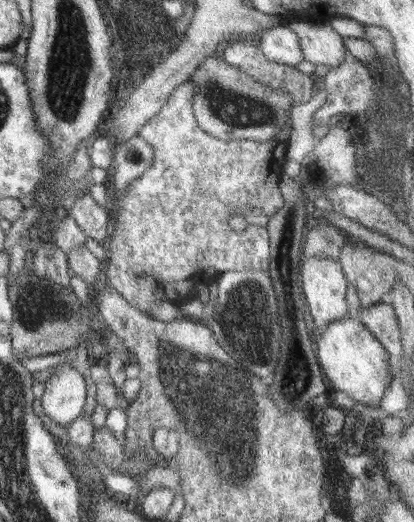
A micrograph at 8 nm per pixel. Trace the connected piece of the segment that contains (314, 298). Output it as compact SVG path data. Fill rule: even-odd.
M315 256L304 258L301 266L301 292L305 295L307 307L317 327L317 335L322 335L328 323L337 319L347 317L347 287L349 281L346 279L345 272L339 264L338 259L328 259L327 257Z

